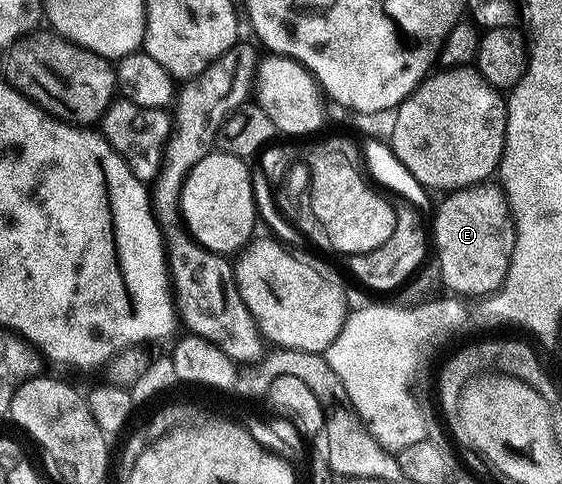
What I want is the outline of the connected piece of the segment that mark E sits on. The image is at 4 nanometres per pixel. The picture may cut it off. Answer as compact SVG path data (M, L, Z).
M480 183L471 185L468 189L448 192L444 197L447 198L435 209L435 233L433 229L433 257L439 266L442 284L446 288L448 285L452 294L462 295L464 298L490 295L505 279L515 242L515 224L511 218L507 196L498 184Z

